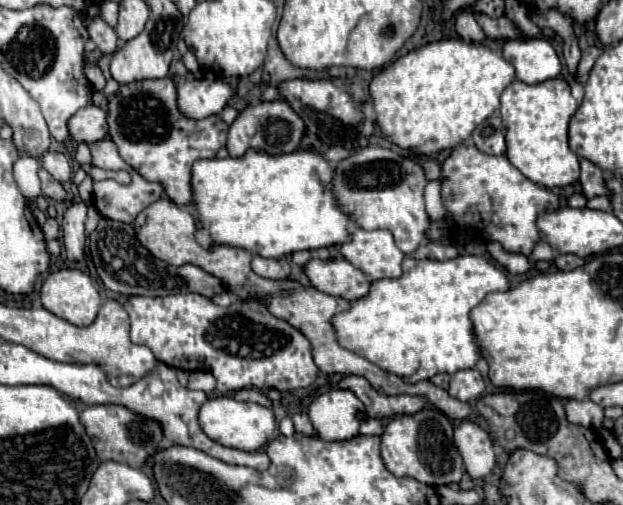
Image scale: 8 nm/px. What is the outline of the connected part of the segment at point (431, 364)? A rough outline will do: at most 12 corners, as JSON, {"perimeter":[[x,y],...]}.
{"perimeter":[[408,256],[332,316],[342,348],[448,388],[482,358],[482,256]]}

